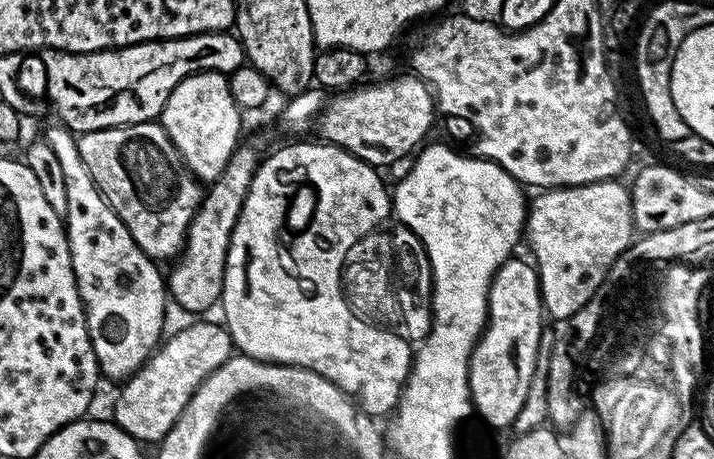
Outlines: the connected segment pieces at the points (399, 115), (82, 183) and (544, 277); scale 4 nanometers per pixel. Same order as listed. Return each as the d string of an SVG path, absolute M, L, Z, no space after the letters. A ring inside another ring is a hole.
M407 75L333 95L314 124L315 131L320 131L319 139L346 149L377 170L398 163L403 156L411 157L425 143L424 135L431 130L437 114L431 88L419 76Z
M59 122L53 128L42 132L42 138L54 150L62 169L62 178L66 178L66 214L62 217L68 233L70 258L74 278L78 286L80 301L84 304L84 317L88 323L90 342L94 346L96 361L100 367L101 377L108 376L115 382L123 382L129 376L136 375L148 357L156 351L164 332L164 300L166 301L166 276L159 272L157 261L152 260L134 242L130 230L114 214L106 198L98 190L94 178L90 178L90 170L86 170L86 162L82 162L82 154L78 154L78 136Z
M615 179L573 188L550 188L541 191L536 201L531 201L526 221L526 244L528 240L532 247L531 259L540 276L540 297L544 299L544 311L551 319L553 316L560 322L567 322L576 311L587 306L602 286L611 264L632 244L632 194L620 183Z

